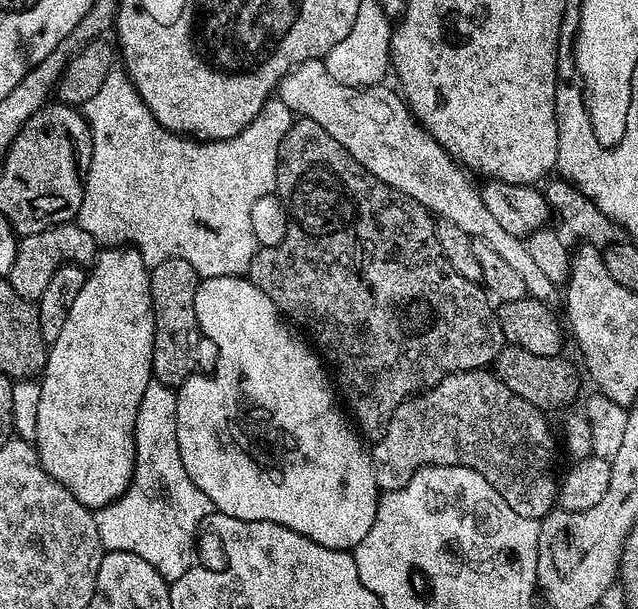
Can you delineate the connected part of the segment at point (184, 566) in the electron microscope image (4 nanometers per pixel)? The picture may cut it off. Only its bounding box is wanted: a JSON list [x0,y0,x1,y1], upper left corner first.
[94,382,215,582]

